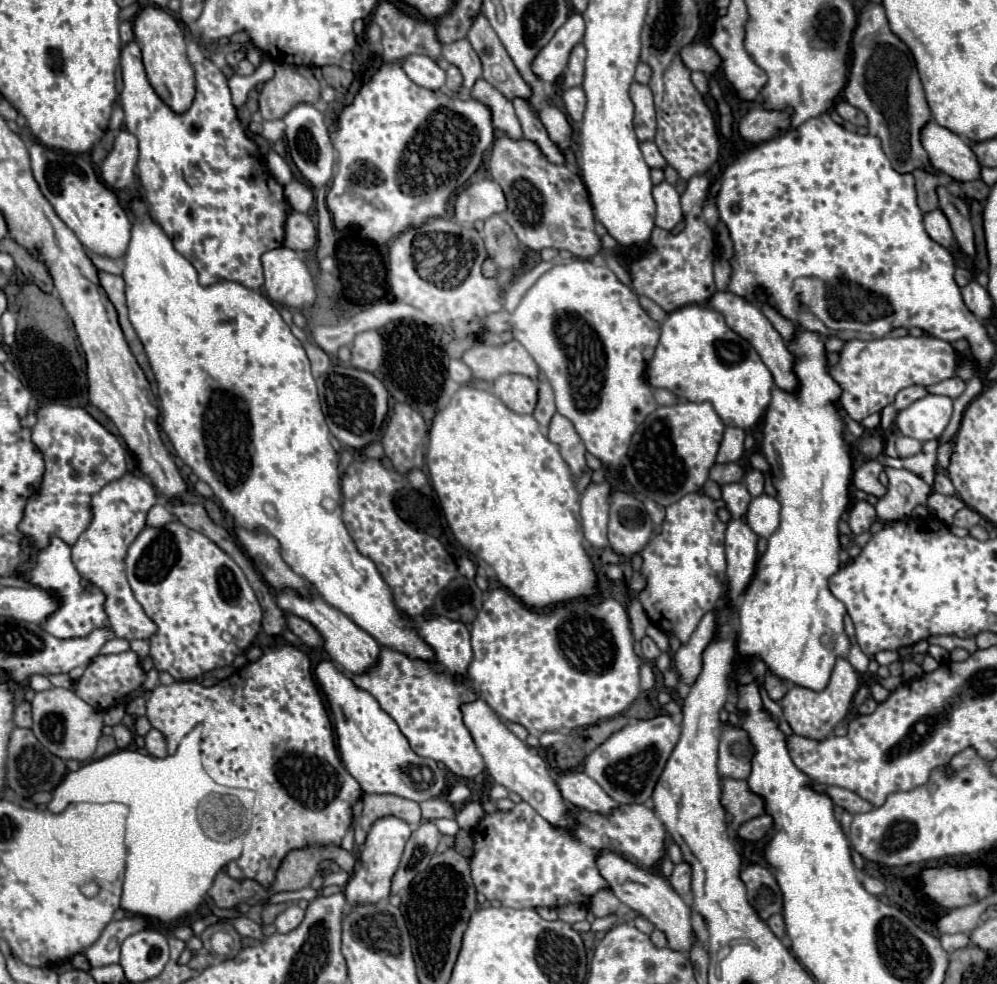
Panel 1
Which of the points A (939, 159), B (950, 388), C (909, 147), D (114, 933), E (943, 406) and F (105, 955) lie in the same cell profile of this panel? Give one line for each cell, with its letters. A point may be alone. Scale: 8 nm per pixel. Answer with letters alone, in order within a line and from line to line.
A
B
C
D F
E

